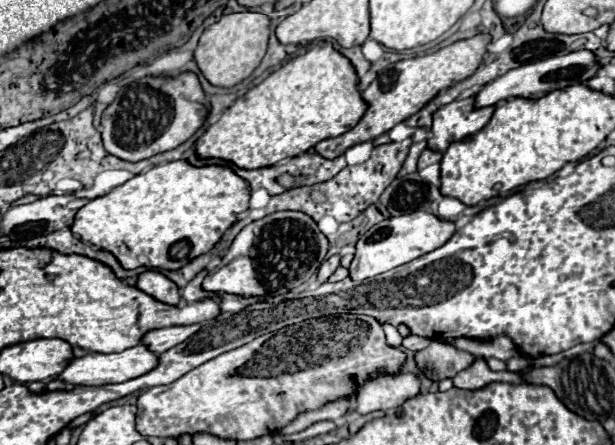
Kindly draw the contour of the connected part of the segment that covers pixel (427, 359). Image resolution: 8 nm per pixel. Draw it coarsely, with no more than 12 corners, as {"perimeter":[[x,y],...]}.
{"perimeter":[[432,340],[416,352],[420,372],[432,382],[454,378],[476,356]]}

